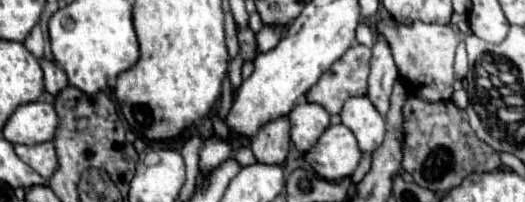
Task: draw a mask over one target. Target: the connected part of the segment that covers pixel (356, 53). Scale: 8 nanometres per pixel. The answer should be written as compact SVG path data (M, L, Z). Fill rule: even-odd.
M353 44L307 92L307 100L323 104L329 114L339 114L341 106L351 96L367 94L371 48Z

